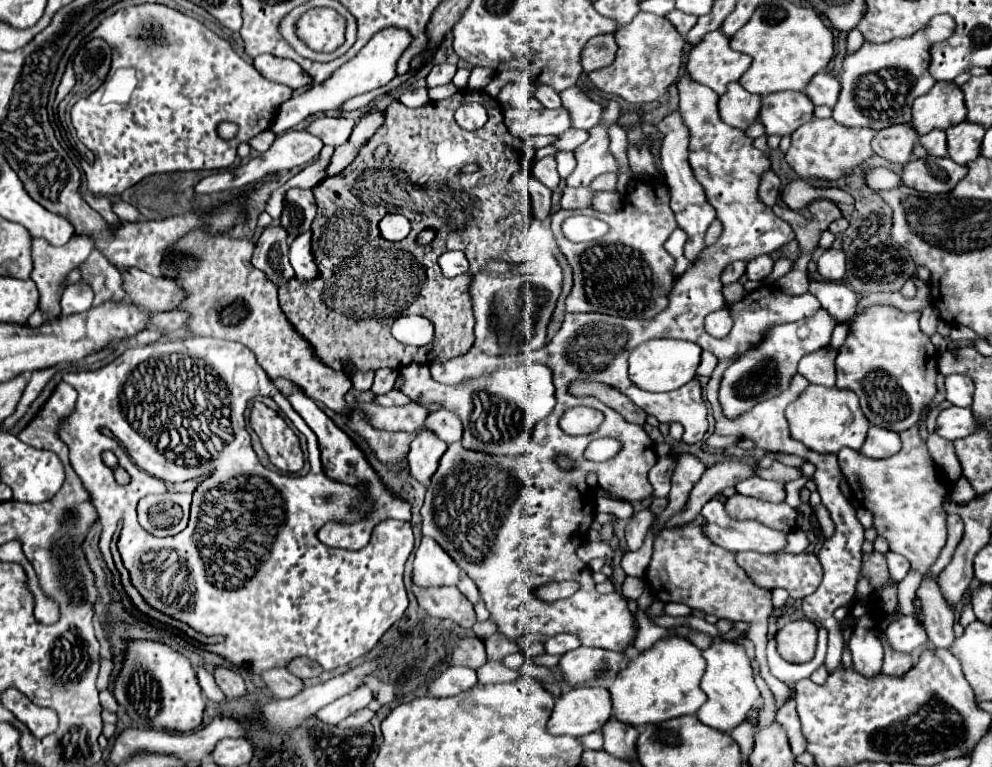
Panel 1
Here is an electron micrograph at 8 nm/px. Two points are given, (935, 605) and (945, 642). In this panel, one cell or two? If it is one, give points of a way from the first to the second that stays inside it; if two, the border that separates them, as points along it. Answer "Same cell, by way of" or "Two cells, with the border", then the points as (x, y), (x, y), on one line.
Same cell, by way of (944, 615), (947, 640)

